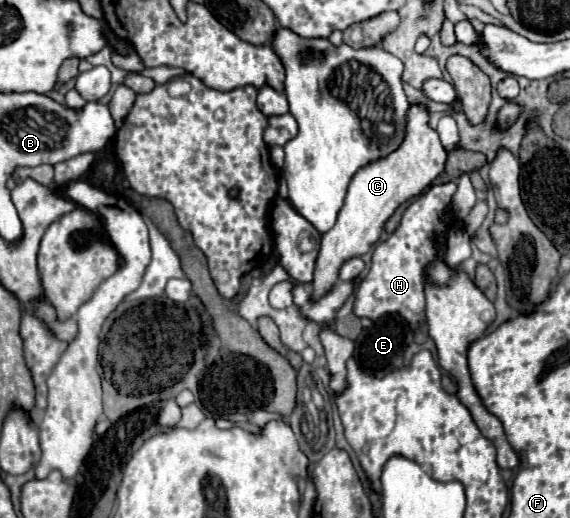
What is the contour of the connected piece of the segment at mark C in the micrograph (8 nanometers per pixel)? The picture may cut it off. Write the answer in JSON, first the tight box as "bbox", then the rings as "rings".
{"bbox":[310,106,446,300],"rings":[[[410,106],[406,138],[402,146],[386,158],[376,160],[356,172],[350,182],[346,202],[338,214],[336,226],[322,234],[314,280],[310,284],[312,300],[322,298],[324,294],[328,294],[328,290],[332,290],[332,286],[338,282],[340,266],[348,258],[366,254],[380,240],[380,228],[384,230],[384,224],[394,214],[394,210],[406,200],[418,196],[424,188],[428,188],[432,180],[444,170],[444,164],[446,150],[440,144],[438,134],[428,126],[428,110],[424,106]]]}

